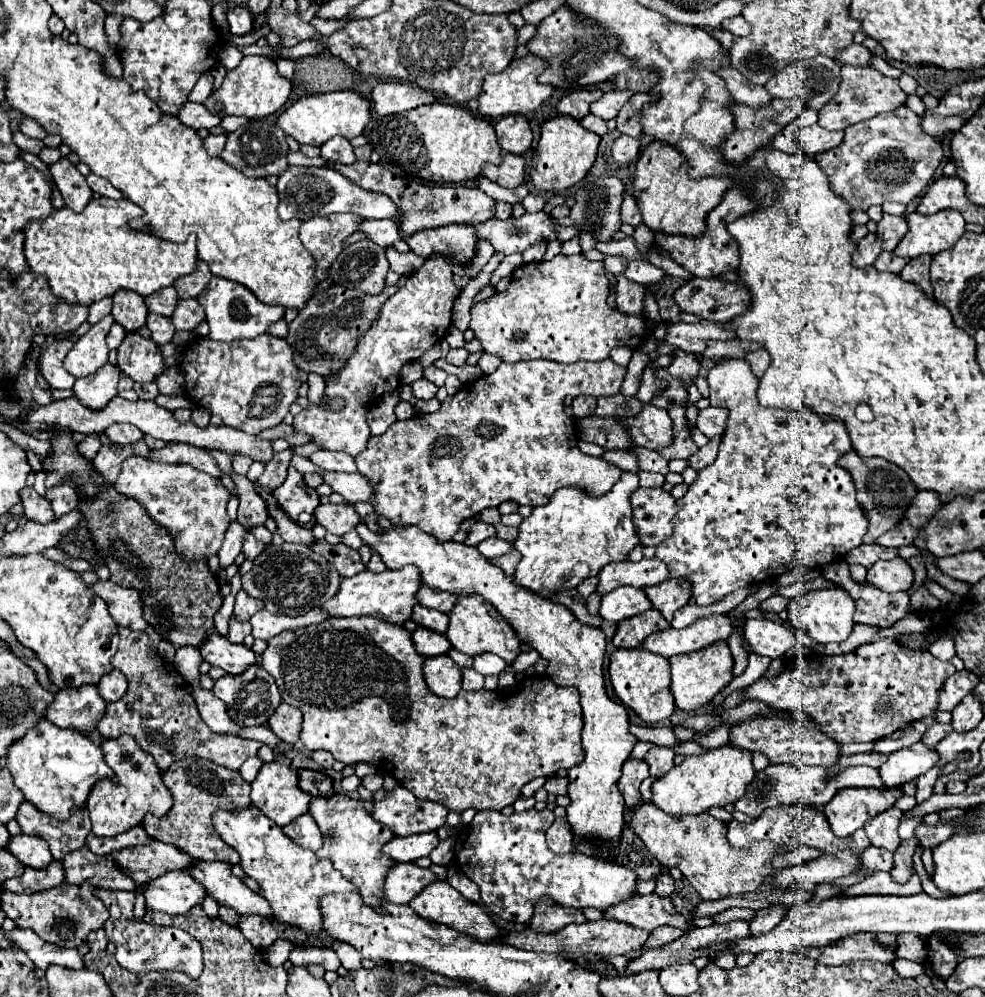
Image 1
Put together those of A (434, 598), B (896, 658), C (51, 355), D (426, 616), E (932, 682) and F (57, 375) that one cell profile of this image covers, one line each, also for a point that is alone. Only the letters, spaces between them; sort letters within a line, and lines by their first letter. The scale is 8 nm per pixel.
A
B E
C F
D

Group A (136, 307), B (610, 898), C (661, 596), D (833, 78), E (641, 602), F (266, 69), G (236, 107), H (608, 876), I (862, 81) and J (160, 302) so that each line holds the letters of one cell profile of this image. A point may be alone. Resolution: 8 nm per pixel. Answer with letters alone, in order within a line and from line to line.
A
B H
C
D
E
F G
I
J

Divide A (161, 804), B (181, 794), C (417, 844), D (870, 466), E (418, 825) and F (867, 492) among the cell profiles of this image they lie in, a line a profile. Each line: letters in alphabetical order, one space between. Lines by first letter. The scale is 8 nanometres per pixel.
A
B
C
D F
E

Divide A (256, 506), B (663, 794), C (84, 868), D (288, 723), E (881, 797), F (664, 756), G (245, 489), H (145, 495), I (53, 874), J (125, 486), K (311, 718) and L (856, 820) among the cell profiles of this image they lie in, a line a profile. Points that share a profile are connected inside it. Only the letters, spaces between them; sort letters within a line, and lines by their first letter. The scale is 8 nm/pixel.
A G
B
C
D
E L
F
H J
I
K

